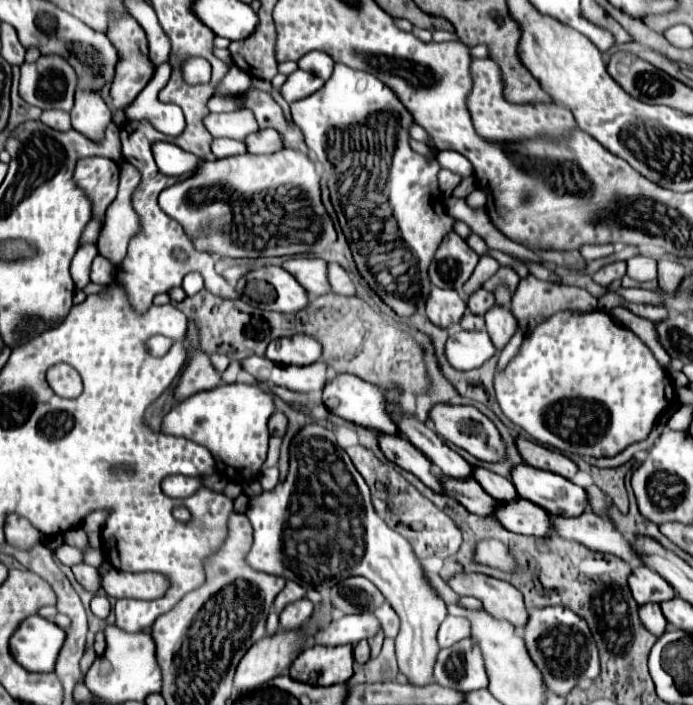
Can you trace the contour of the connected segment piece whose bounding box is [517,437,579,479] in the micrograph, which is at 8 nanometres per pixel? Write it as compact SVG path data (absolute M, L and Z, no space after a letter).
M517 437L517 447L519 447L519 453L525 459L525 463L531 465L531 467L557 473L557 475L561 475L565 479L573 479L575 473L579 471L575 461L571 461L569 457L565 457L561 453L555 453L555 451L551 451L547 447L541 447L535 441L525 441L525 439Z

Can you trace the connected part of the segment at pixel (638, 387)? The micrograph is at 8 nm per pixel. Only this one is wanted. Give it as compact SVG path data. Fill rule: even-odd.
M607 311L555 313L523 337L517 357L503 371L495 371L495 395L501 411L535 441L563 453L589 457L615 457L627 445L641 441L653 429L657 417L675 399L671 377L659 365L651 349L631 331L609 317Z

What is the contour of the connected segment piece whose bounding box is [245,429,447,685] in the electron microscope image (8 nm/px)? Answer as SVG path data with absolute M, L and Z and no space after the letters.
M301 429L301 433L291 443L291 465L287 479L273 491L251 497L245 515L249 517L255 531L253 545L245 557L253 569L285 577L287 581L295 581L301 587L313 587L319 591L323 591L323 587L329 589L353 575L363 575L375 583L401 619L401 629L395 639L399 671L407 675L413 685L427 685L431 681L433 663L439 653L435 635L441 621L447 617L447 607L423 577L423 569L411 545L399 533L391 531L375 513L365 479L357 473L347 453L343 455L343 449L337 445L333 431Z

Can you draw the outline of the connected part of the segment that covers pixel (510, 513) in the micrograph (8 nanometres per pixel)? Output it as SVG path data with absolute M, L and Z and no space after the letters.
M517 499L499 503L495 517L499 517L499 523L513 533L533 537L551 537L555 533L549 513L539 505L531 505L531 501Z

